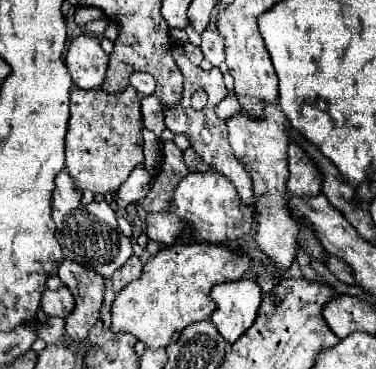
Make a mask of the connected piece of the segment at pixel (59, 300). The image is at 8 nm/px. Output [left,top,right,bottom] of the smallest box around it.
[41,288,75,318]

